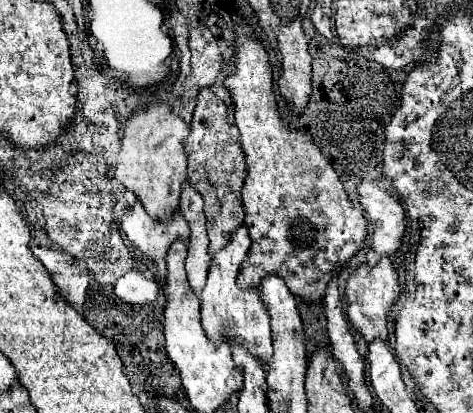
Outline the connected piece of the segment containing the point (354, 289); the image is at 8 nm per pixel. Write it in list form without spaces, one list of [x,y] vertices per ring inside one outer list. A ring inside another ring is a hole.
[[[385,259],[379,265],[369,265],[363,263],[355,269],[355,273],[347,281],[347,315],[353,327],[363,335],[367,343],[375,339],[387,341],[387,311],[393,307],[395,299],[399,297],[399,287],[397,287],[397,273],[391,271],[391,261]]]

